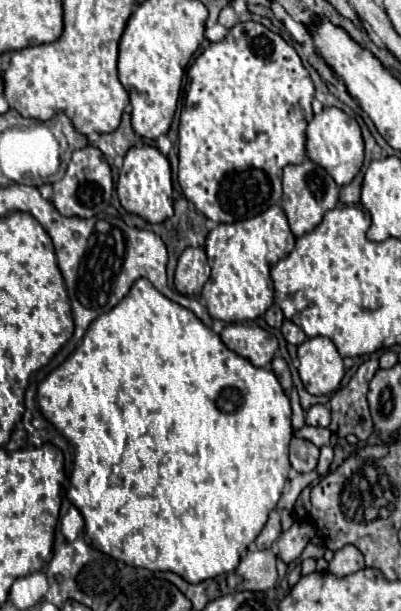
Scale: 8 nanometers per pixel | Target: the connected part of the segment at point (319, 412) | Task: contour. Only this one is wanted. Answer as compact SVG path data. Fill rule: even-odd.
M322 404L312 406L306 412L306 424L308 426L328 426L330 424L330 410L326 406L322 406Z

